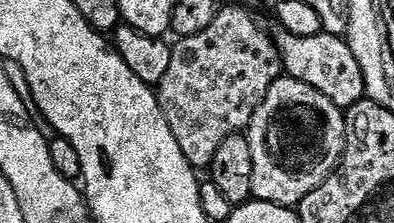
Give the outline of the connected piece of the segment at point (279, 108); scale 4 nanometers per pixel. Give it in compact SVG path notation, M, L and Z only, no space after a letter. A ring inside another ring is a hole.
M283 75L278 78L276 83L272 83L272 87L264 99L264 103L260 103L260 107L256 111L256 115L252 118L252 120L250 120L248 138L252 153L251 191L253 200L297 207L298 204L300 204L300 202L308 195L312 195L312 191L316 191L316 187L320 187L323 183L325 183L325 181L330 177L330 174L337 169L338 163L342 159L342 152L346 149L346 114L343 110L336 107L336 103L332 99L328 99L328 95L324 95L320 91L316 91L316 87L308 87L308 83L300 83L294 77L287 77Z

